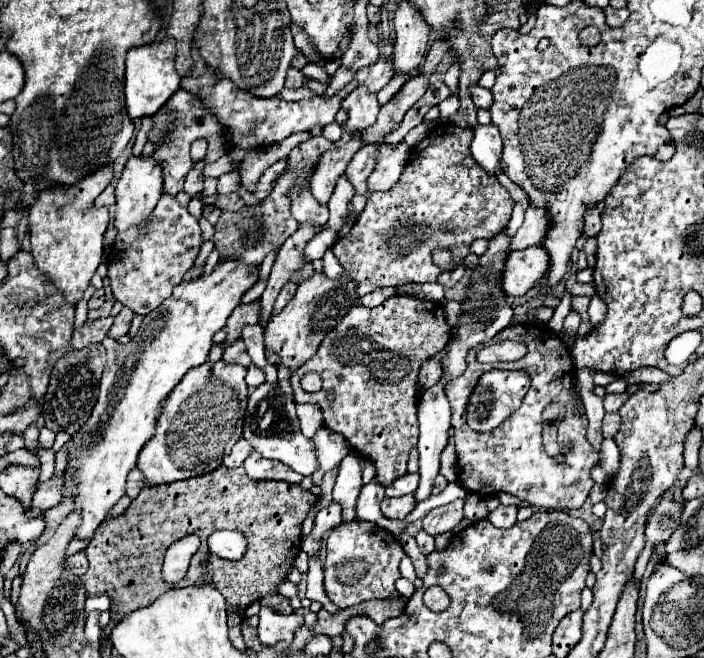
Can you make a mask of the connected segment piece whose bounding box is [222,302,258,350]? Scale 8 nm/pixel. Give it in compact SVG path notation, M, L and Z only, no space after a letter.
M258 302L238 306L226 322L226 340L222 342L222 348L226 350L228 346L232 346L232 342L240 336L244 324L256 324L256 322L258 322Z

